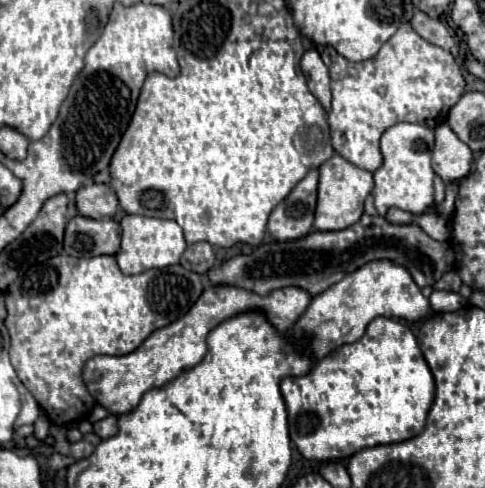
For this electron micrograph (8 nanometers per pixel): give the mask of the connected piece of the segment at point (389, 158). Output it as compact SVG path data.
M397 123L389 127L381 137L383 165L373 173L375 187L364 203L364 212L368 215L385 217L389 209L397 207L401 211L421 215L433 205L433 153L435 133L433 129L417 123Z

